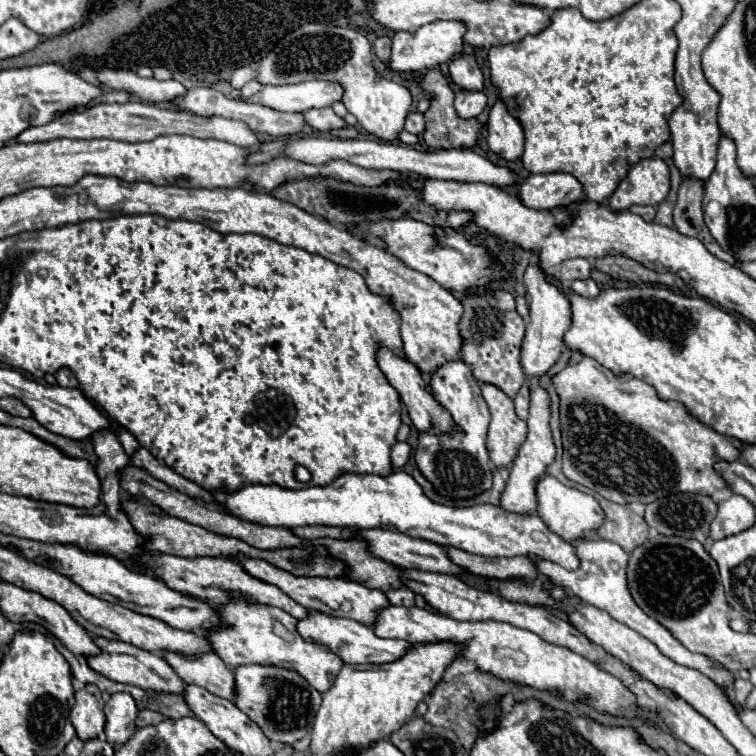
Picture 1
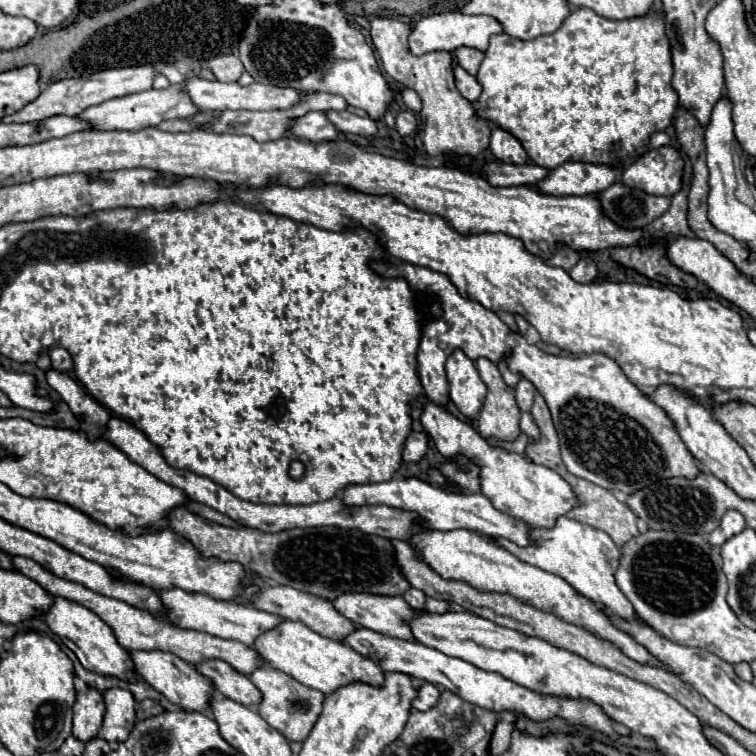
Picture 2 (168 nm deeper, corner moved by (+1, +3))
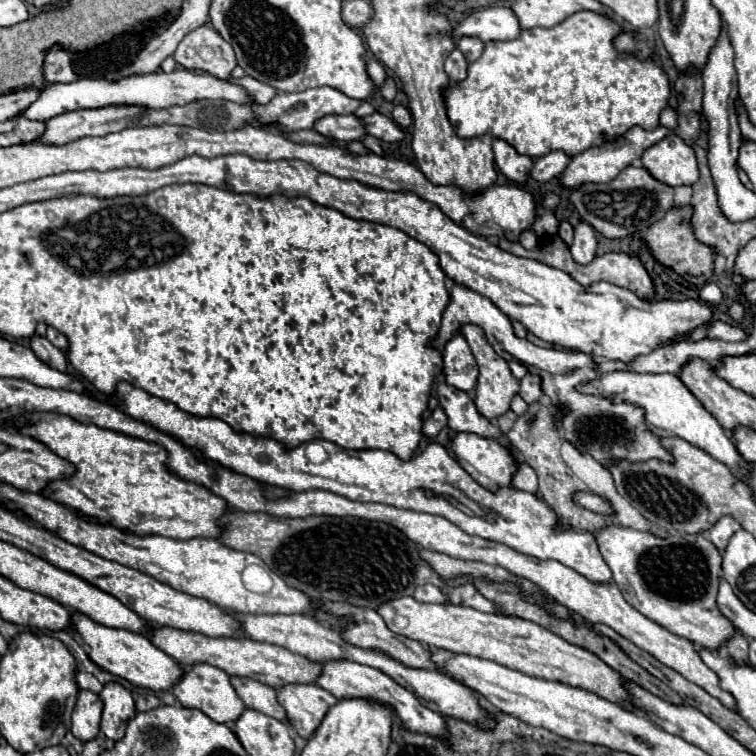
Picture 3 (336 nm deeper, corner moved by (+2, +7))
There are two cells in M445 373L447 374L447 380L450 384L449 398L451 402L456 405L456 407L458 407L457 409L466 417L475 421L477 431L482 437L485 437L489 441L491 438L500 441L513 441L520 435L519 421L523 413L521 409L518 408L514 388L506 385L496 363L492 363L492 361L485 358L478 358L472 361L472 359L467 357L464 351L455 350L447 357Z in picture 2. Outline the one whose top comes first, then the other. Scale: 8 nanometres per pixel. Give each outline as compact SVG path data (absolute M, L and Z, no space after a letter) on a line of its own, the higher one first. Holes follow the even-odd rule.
M462 350L447 357L445 373L450 384L449 398L466 417L476 422L487 387L476 370L476 365Z
M485 358L475 359L474 363L482 382L487 387L486 398L483 400L482 409L480 409L475 422L477 431L489 441L491 438L500 441L513 441L521 433L519 421L523 415L521 409L518 408L514 388L506 385L496 363Z

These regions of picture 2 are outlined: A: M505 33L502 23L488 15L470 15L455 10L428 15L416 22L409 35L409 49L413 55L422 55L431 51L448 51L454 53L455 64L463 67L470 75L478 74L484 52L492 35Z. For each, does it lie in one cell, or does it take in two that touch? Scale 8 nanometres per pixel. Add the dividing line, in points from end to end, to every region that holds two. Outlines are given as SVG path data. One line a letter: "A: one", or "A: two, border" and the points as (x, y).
A: two, border (483, 52), (478, 48), (461, 46), (454, 53)

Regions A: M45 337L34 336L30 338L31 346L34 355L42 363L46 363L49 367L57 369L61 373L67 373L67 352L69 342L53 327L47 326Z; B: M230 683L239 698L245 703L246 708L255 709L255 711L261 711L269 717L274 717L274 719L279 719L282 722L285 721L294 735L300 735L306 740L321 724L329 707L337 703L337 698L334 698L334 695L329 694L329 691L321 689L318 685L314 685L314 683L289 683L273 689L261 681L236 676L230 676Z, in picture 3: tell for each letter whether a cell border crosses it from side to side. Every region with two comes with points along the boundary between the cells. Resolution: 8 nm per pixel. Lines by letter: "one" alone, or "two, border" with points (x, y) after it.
A: two, border (46, 336), (53, 345), (66, 353)
B: two, border (276, 689), (276, 701), (284, 711), (285, 720)

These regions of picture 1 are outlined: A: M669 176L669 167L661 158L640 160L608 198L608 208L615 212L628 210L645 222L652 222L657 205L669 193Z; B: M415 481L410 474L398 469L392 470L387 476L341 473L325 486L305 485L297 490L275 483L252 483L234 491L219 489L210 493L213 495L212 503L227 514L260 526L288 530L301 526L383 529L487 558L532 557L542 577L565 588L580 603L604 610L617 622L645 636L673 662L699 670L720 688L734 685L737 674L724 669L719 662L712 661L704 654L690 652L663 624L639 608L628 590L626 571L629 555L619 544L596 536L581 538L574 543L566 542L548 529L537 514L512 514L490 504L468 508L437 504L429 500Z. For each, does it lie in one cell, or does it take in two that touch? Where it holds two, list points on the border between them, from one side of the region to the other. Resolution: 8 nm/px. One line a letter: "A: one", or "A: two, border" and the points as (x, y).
A: two, border (655, 207), (648, 204), (634, 204), (629, 210)
B: two, border (573, 543), (579, 559), (575, 569), (569, 570), (547, 559), (535, 560)

